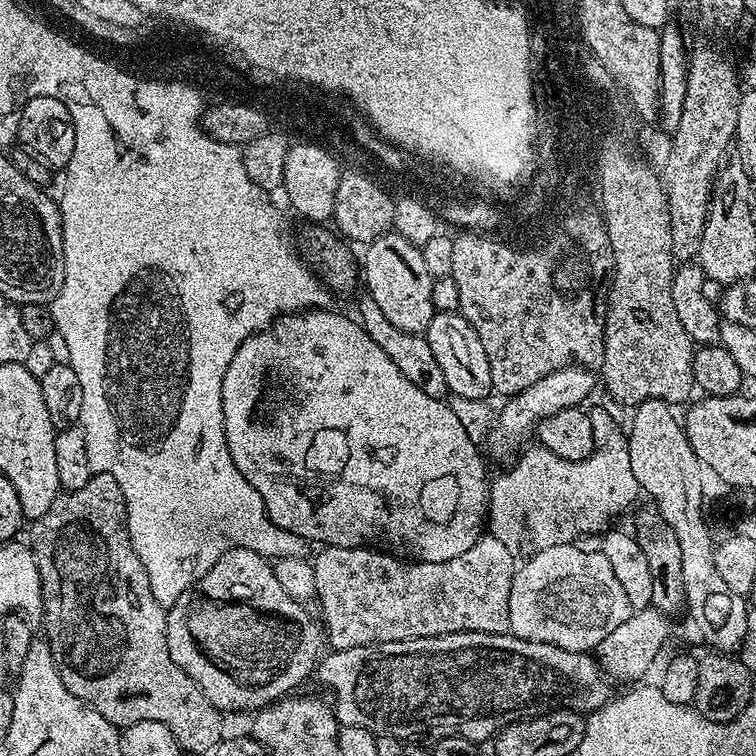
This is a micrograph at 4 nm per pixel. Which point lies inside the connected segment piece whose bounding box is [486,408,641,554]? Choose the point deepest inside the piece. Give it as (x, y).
(543, 501)

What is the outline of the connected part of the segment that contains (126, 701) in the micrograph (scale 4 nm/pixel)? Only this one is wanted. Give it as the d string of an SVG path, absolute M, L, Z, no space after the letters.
M105 472L95 473L88 479L86 486L57 496L56 501L50 506L50 510L46 510L46 514L35 521L31 527L32 541L30 541L30 547L32 553L36 555L36 565L40 571L42 613L44 612L44 628L48 631L46 646L52 651L56 669L66 686L66 690L70 690L70 694L74 694L83 704L89 704L94 710L98 710L98 714L102 714L102 718L106 718L106 722L115 724L121 730L139 720L162 722L162 726L168 727L170 734L174 734L174 738L180 743L181 749L185 753L212 753L220 745L221 740L225 739L225 717L220 709L213 706L210 698L206 698L206 694L202 694L202 690L196 685L194 678L187 676L174 662L174 658L170 658L170 650L168 649L168 617L165 609L154 598L154 594L150 590L150 582L148 581L146 570L142 566L138 554L132 549L132 539L128 537L126 527L124 495L116 479Z

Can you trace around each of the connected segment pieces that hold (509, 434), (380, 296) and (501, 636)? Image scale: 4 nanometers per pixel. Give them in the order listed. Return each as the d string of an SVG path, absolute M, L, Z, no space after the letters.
M583 366L554 370L554 374L546 374L546 378L538 378L534 386L526 386L526 390L503 401L504 405L501 406L500 412L498 408L495 413L494 423L486 437L486 445L488 444L489 450L498 460L506 460L512 455L515 457L529 443L542 418L563 408L577 407L584 402L580 400L586 399L591 394L595 384L598 384L597 373Z
M395 230L378 237L363 249L362 284L367 295L378 302L378 310L398 326L398 330L427 333L432 317L437 310L430 298L432 275L426 270L426 261L422 258L419 247L406 238L402 238Z
M455 632L441 636L427 636L417 640L403 640L402 642L378 642L366 646L350 646L350 650L332 650L321 655L315 669L315 679L320 679L332 691L331 699L334 701L334 711L337 720L343 727L362 726L366 730L375 732L377 736L396 736L401 742L435 742L444 736L461 736L477 742L491 741L506 726L519 720L526 720L533 716L543 716L546 712L554 712L557 708L568 708L572 712L587 714L598 710L611 700L614 695L613 681L600 669L600 663L595 655L574 650L562 650L546 642L523 640L503 632Z

